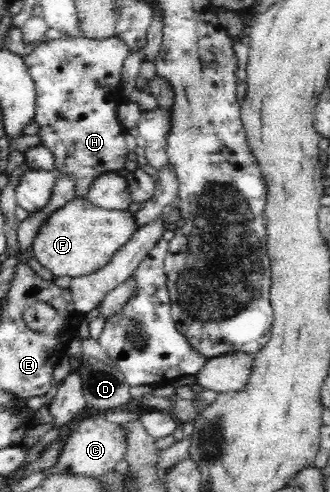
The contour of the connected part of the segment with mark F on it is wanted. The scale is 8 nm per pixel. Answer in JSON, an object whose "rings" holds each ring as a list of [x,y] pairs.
{"rings":[[[74,198],[42,224],[31,248],[36,260],[54,277],[88,276],[108,264],[136,232],[135,216],[129,210],[105,210],[86,198]]]}

